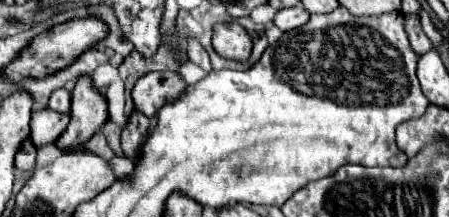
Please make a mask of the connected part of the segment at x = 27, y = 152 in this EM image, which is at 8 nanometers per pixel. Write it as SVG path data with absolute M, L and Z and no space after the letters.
M26 138L20 146L20 150L16 152L16 168L18 170L34 170L34 162L36 162L36 146L32 144L30 138Z

